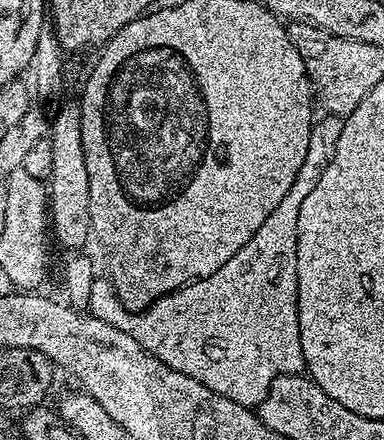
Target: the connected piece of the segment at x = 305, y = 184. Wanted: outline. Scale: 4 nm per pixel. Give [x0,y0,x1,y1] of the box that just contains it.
[86,114,341,409]

